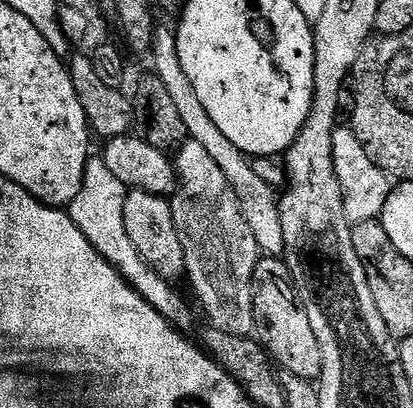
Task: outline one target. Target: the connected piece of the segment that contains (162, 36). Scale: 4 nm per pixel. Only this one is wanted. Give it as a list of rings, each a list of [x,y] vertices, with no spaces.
[[[171,26],[155,28],[150,52],[151,59],[151,70],[162,81],[162,85],[166,85],[166,90],[169,91],[174,106],[178,108],[178,113],[182,116],[182,125],[186,125],[188,139],[202,145],[202,149],[206,149],[206,153],[210,153],[210,157],[214,157],[218,169],[222,169],[222,173],[226,173],[226,181],[230,181],[230,185],[238,197],[242,217],[246,217],[246,225],[250,225],[251,231],[254,232],[254,241],[258,241],[261,252],[268,257],[283,256],[282,217],[280,216],[277,188],[266,185],[266,181],[262,181],[262,177],[258,177],[258,173],[254,173],[252,159],[240,151],[238,145],[233,145],[223,135],[222,129],[218,129],[218,125],[214,125],[214,121],[210,121],[210,113],[206,113],[202,101],[198,101],[198,93],[194,93],[194,85],[190,85],[190,77],[186,77],[186,72],[182,69],[182,61],[178,61],[178,45]]]

